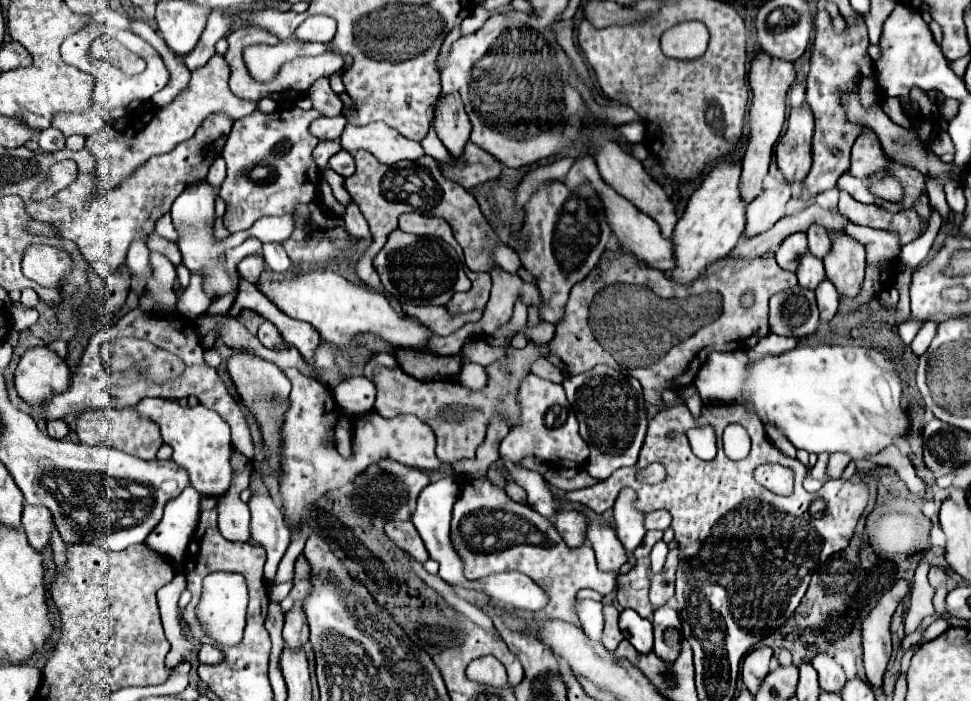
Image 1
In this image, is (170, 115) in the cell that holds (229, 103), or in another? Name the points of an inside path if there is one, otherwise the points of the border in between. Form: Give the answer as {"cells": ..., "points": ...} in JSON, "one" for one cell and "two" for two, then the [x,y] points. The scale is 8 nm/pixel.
{"cells":"one","points":[[229,102],[176,122]]}

